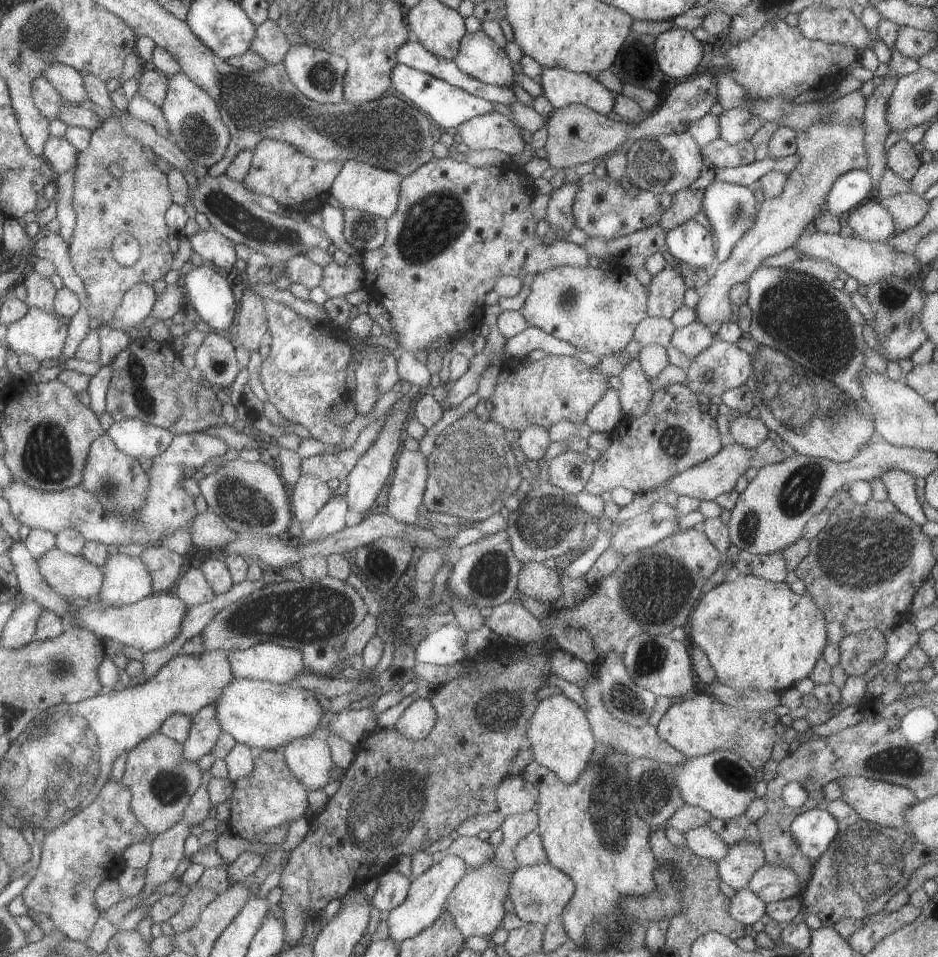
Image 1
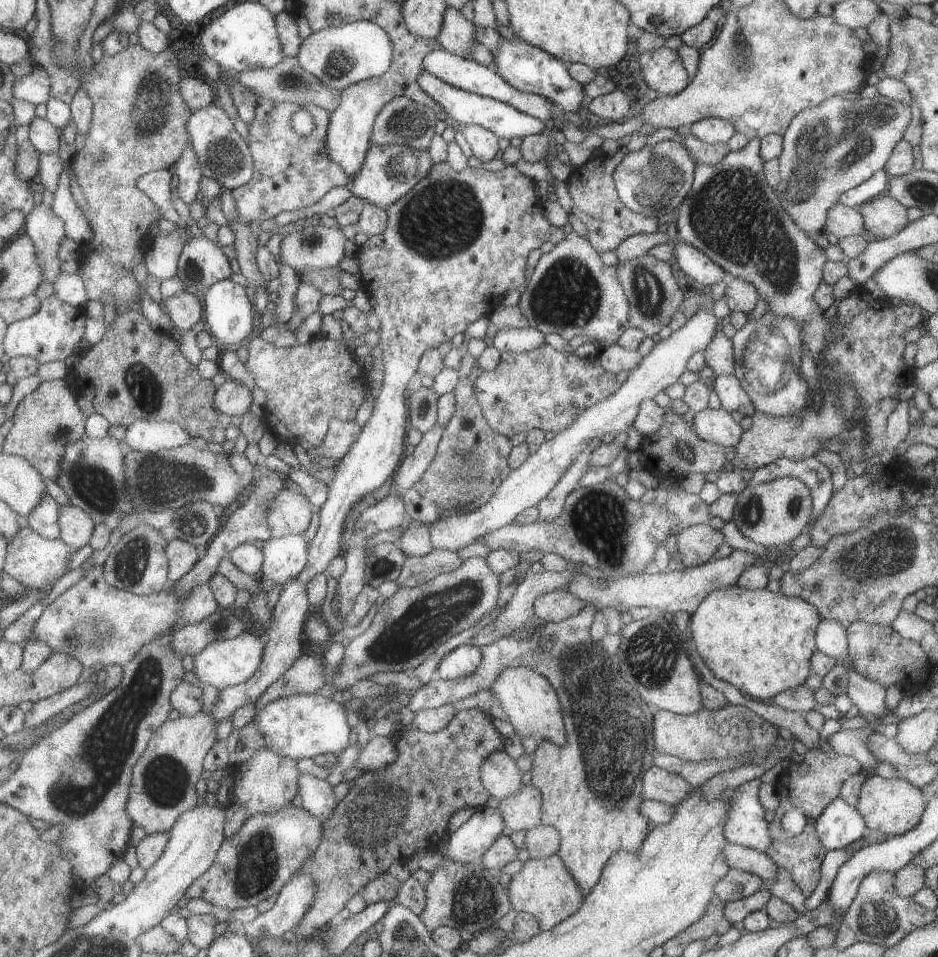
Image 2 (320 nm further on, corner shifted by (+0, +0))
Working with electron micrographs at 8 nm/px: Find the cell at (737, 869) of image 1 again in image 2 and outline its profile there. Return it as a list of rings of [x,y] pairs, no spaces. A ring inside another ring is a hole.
[[[729,868],[713,886],[714,895],[725,904],[752,895],[762,887],[762,880],[751,873]]]

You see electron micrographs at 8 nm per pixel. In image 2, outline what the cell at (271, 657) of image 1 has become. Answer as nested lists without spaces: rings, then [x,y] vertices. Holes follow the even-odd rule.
[[[244,632],[234,639],[212,642],[202,653],[193,657],[193,673],[201,685],[213,685],[222,691],[224,688],[243,684],[259,669],[264,660],[265,640],[261,634]]]

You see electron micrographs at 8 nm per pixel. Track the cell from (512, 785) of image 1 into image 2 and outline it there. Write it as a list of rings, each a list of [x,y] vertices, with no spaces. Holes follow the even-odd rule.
[[[503,750],[492,752],[480,764],[480,779],[483,788],[498,801],[501,797],[515,794],[521,784],[522,771],[515,760]]]

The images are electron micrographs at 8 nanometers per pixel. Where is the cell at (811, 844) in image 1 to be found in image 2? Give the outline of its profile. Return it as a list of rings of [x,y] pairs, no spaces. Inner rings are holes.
[[[839,796],[828,802],[815,819],[814,827],[826,851],[847,847],[867,830],[859,811]]]

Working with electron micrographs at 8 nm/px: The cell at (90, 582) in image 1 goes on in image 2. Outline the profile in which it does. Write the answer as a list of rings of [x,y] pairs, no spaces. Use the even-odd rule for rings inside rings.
[[[30,526],[23,527],[18,532],[18,536],[9,543],[4,570],[28,591],[34,591],[45,585],[53,586],[54,582],[67,572],[67,562],[74,551],[61,538],[52,539],[39,534]]]

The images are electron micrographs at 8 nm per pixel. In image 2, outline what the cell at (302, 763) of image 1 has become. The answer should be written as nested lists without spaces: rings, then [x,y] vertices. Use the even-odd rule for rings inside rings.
[[[302,774],[300,776],[300,792],[303,806],[320,818],[325,826],[336,813],[337,805],[340,803],[335,796],[333,786],[325,779],[316,778],[311,774]]]

